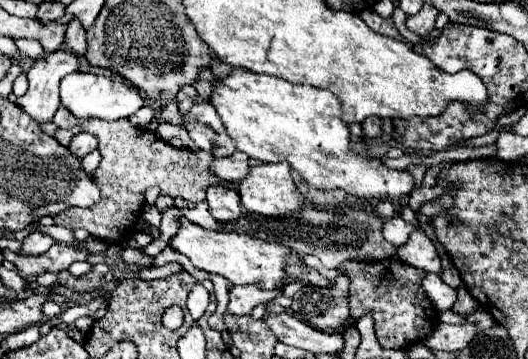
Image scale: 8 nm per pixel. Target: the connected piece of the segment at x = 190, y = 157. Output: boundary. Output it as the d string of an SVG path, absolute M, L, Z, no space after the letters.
M60 107L54 115L54 125L60 129L82 127L84 131L98 137L98 151L102 155L100 165L92 173L94 183L100 189L100 201L88 209L70 207L54 217L54 223L66 229L86 229L92 237L108 241L108 243L122 243L128 241L136 233L138 219L144 207L144 193L148 187L160 187L162 195L181 197L198 204L206 199L206 189L210 185L226 185L238 189L236 183L222 181L210 173L210 161L214 159L206 151L190 151L190 149L176 149L170 143L162 141L150 129L134 127L128 119L118 121L100 121L100 119L76 119L66 107Z

